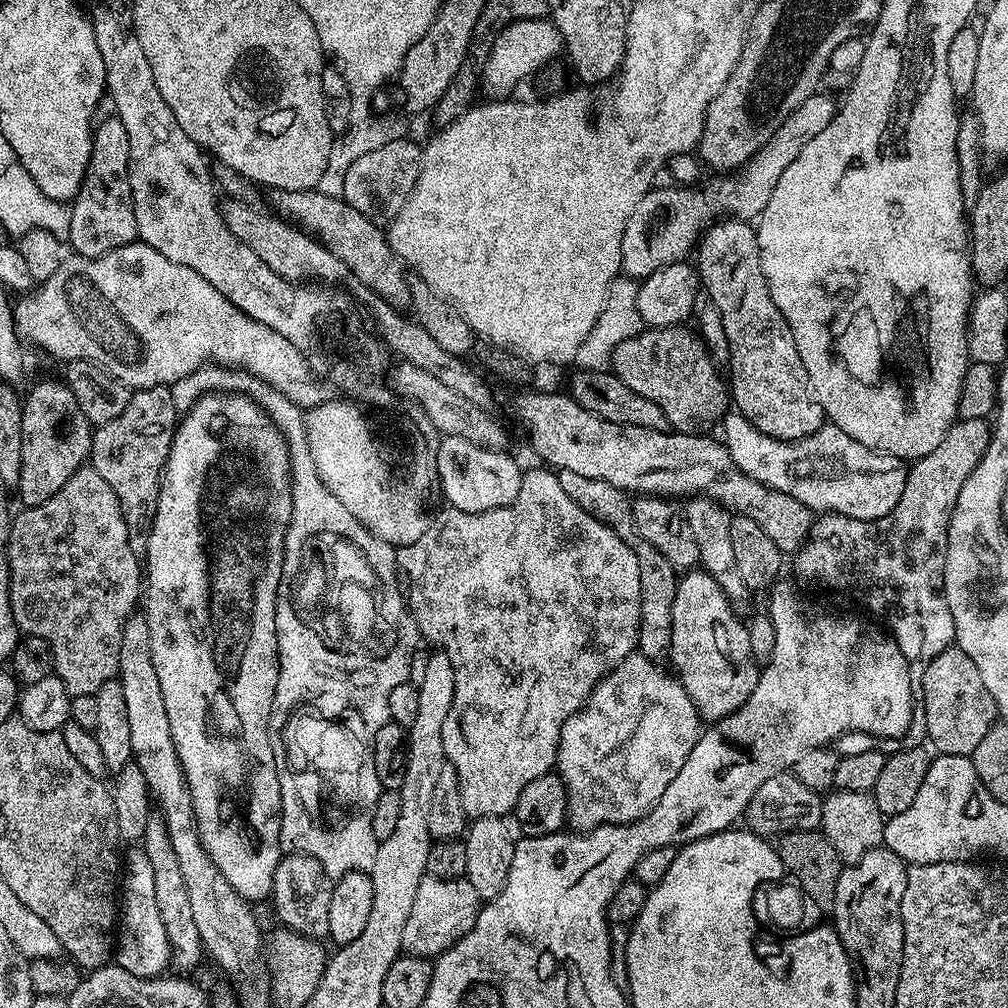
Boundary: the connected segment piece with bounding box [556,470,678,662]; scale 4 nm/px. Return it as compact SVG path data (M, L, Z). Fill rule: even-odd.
M559 470L556 477L562 490L566 490L569 498L574 498L574 502L578 502L578 506L582 506L586 514L610 526L610 530L614 530L614 534L618 534L618 538L622 538L622 542L626 542L626 546L634 550L634 558L638 558L640 579L640 633L636 639L638 652L648 660L667 661L672 650L672 615L678 569L670 566L670 562L666 562L666 554L654 550L654 546L650 546L650 542L642 538L632 513L633 497L623 488L610 482L602 482L598 478L585 478L583 474L574 474L574 470Z

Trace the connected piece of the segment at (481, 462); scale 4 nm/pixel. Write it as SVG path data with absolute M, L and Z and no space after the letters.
M444 436L443 439L435 445L435 463L436 479L438 481L439 491L444 492L444 496L451 507L467 512L481 512L482 510L494 510L514 502L518 498L518 490L522 479L522 468L516 465L516 460L504 450L494 448L483 448L476 446L474 442L468 442L466 438L457 436Z

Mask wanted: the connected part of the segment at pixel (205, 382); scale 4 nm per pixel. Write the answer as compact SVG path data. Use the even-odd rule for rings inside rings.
M201 366L197 372L188 375L187 383L192 384L197 397L207 396L209 392L238 392L247 394L261 405L264 413L271 418L273 424L284 433L284 439L288 441L288 451L291 459L296 461L292 465L292 518L288 523L290 534L298 534L298 528L324 528L334 534L348 534L356 542L368 542L376 544L376 550L380 546L380 554L396 554L397 549L391 544L382 542L372 533L368 532L334 494L330 494L328 487L322 482L322 478L316 472L312 464L312 457L308 455L308 437L304 431L305 413L301 405L295 404L292 400L285 400L283 394L271 388L269 384L259 380L256 376L249 375L243 370L229 370L224 366Z

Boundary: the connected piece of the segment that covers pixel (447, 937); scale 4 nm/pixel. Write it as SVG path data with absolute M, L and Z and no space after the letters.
M431 874L425 875L414 898L414 910L406 918L406 930L402 930L402 949L407 955L435 958L460 941L474 926L482 901L478 892L465 878L443 880Z

